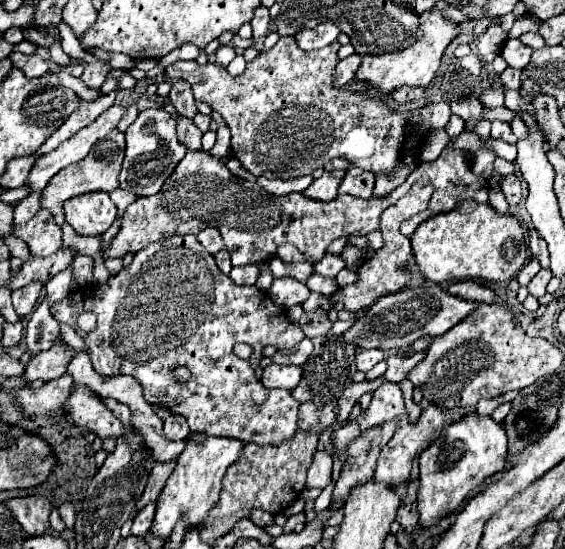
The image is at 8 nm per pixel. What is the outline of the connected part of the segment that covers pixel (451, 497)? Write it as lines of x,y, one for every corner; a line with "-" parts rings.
465,416
455,424
449,424
443,432
443,440
433,440
419,456
419,526
431,528
445,514
457,510
463,500
479,488
489,476
497,474
505,466
507,436
501,424
491,416

